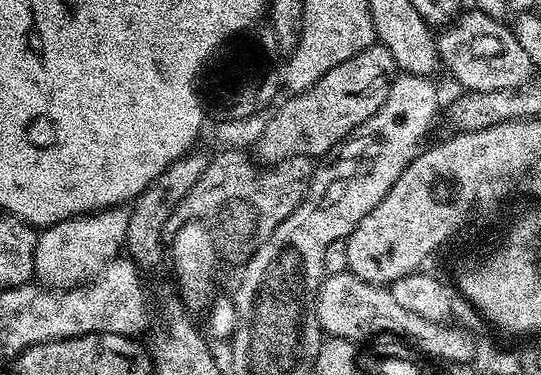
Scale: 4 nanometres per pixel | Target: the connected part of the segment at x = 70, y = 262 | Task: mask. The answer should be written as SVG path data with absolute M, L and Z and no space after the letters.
M111 206L93 214L80 214L55 226L45 227L36 244L37 281L47 288L70 290L94 281L115 258L123 253L130 211L126 206Z

